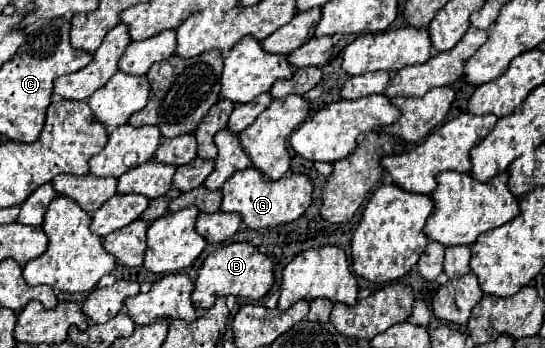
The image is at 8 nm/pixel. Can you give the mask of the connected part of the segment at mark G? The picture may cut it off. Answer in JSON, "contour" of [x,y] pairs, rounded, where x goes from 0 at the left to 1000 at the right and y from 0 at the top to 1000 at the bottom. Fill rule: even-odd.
{"contour":[[[455,480],[448,491],[429,497],[407,537],[411,572],[407,572],[407,606],[429,606],[444,618],[444,635],[459,658],[484,658],[484,652],[506,652],[514,641],[532,641],[547,629],[572,578],[572,543],[576,526],[558,497],[539,497],[532,509],[517,509],[510,520],[492,520],[477,486]]]}

